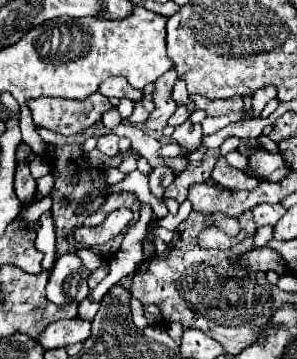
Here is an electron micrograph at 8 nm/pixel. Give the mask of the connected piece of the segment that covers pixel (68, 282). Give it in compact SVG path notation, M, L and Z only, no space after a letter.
M66 253L62 255L56 263L54 263L54 269L50 273L50 279L48 279L48 285L46 285L46 291L48 291L48 299L56 305L62 305L62 303L80 303L82 299L86 299L88 295L88 285L86 285L86 279L88 279L90 271L84 267L82 259L74 253Z

